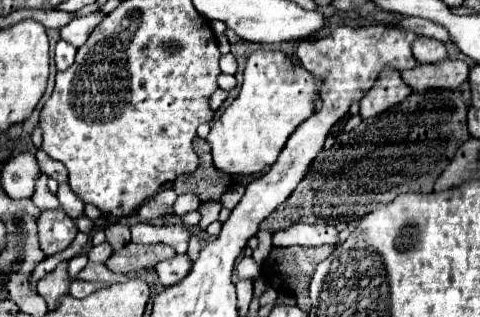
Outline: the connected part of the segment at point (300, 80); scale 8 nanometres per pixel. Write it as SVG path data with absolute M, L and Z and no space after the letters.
M280 50L252 52L246 60L238 98L226 106L206 138L212 146L214 166L232 176L256 174L272 166L290 134L314 114L322 86L322 80L304 66L294 64L292 58Z

